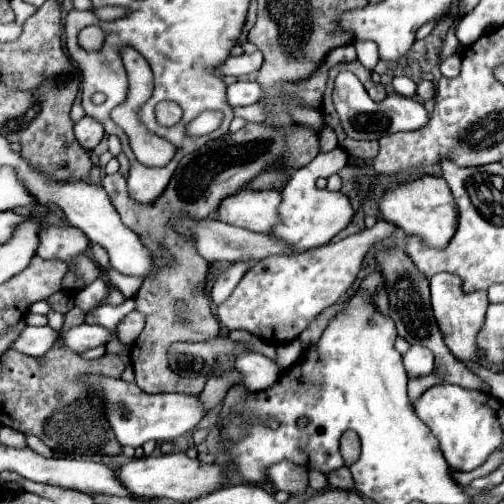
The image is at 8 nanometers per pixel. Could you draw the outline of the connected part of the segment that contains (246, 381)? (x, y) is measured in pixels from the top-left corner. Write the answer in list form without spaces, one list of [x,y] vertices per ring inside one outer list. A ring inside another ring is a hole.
[[[240,352],[236,356],[236,370],[242,374],[242,384],[252,392],[260,392],[276,384],[282,368],[258,352]]]

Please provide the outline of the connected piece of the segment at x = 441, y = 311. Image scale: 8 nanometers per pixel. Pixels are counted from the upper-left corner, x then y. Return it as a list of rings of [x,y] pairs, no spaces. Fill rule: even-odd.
[[[440,272],[430,278],[430,304],[436,318],[436,324],[444,336],[444,342],[448,350],[460,360],[460,362],[480,362],[478,348],[476,348],[476,334],[480,326],[484,324],[484,314],[488,308],[488,296],[486,292],[464,292],[462,290],[462,278]]]

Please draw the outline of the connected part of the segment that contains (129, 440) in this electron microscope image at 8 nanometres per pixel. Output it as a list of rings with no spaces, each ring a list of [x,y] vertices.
[[[86,376],[84,382],[88,388],[98,394],[104,394],[104,408],[106,418],[110,420],[110,426],[114,428],[114,434],[122,446],[138,448],[148,440],[156,442],[172,442],[178,436],[192,432],[198,422],[206,416],[206,408],[202,406],[200,394],[178,394],[178,392],[164,392],[164,394],[146,394],[136,384],[114,380],[114,378],[102,378],[102,376]]]

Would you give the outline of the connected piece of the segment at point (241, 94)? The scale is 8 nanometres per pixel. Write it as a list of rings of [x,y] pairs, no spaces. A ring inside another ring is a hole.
[[[238,80],[236,84],[228,86],[228,104],[230,106],[250,106],[254,102],[258,102],[258,98],[262,96],[262,90],[258,86],[258,82],[250,82],[250,80]]]

